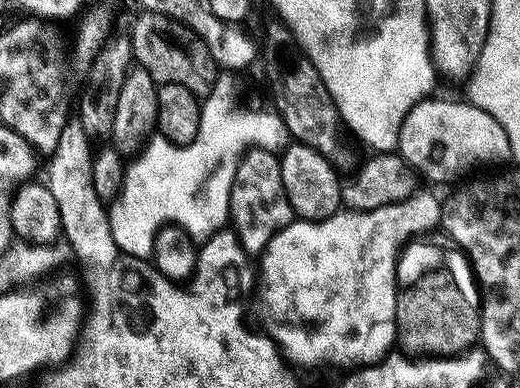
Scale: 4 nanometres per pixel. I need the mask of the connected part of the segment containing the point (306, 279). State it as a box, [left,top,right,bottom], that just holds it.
[258,192,442,368]

